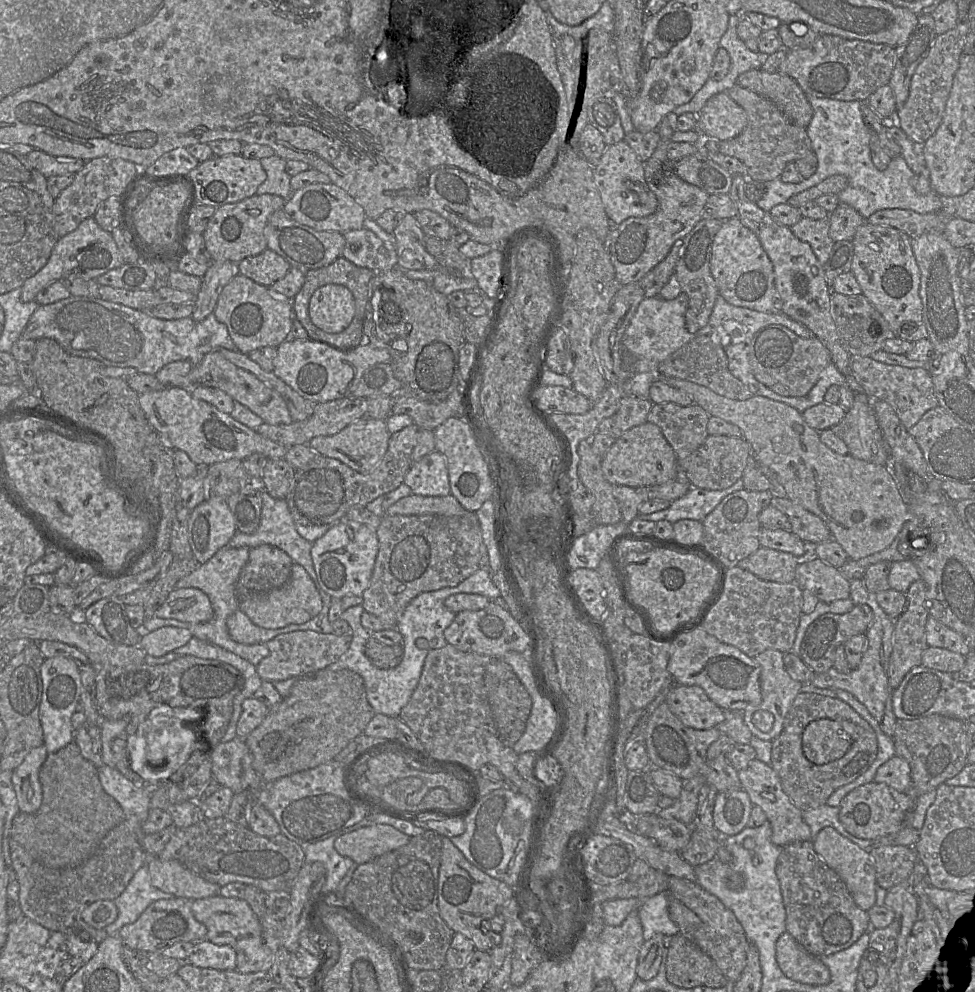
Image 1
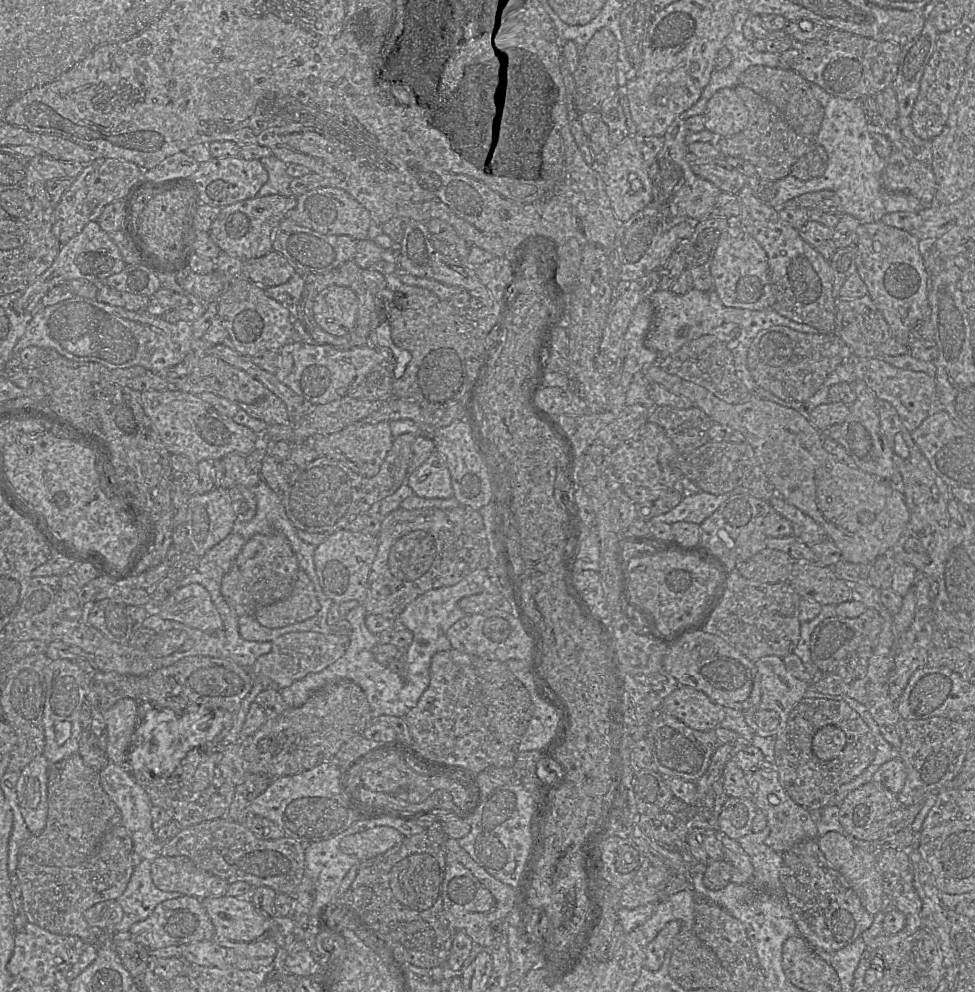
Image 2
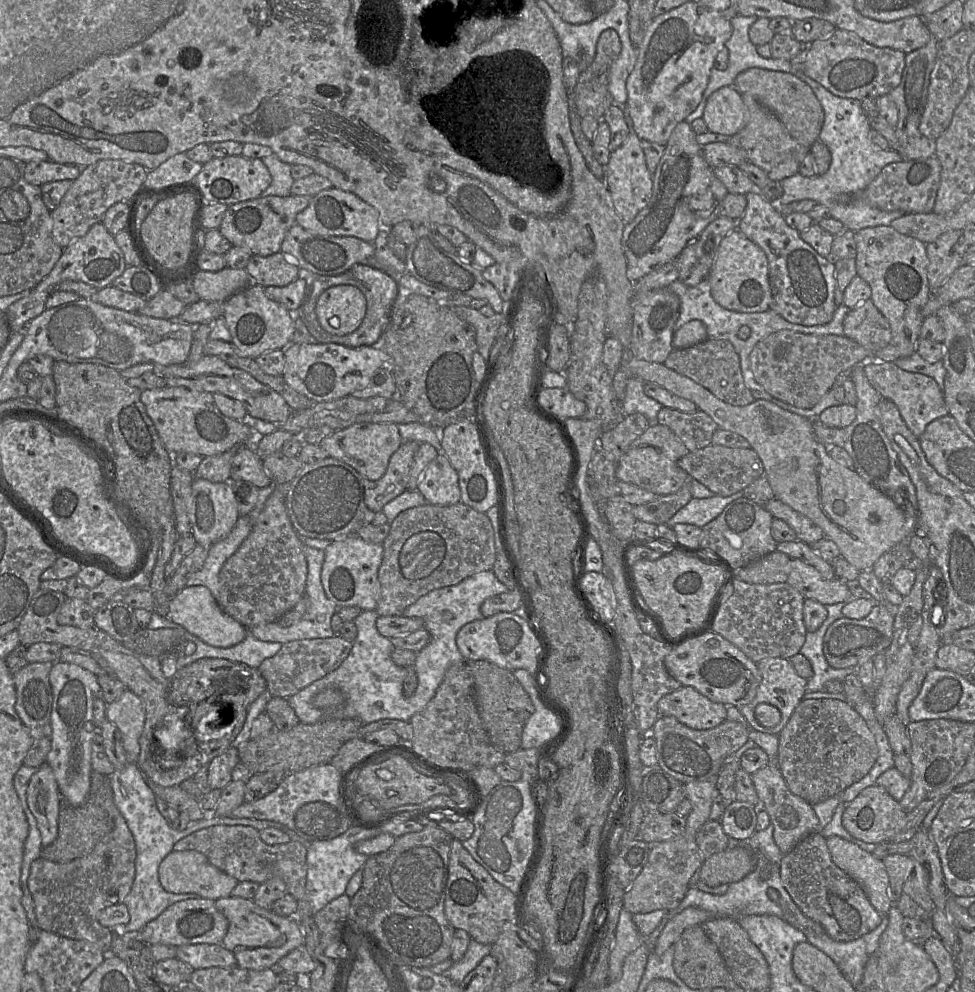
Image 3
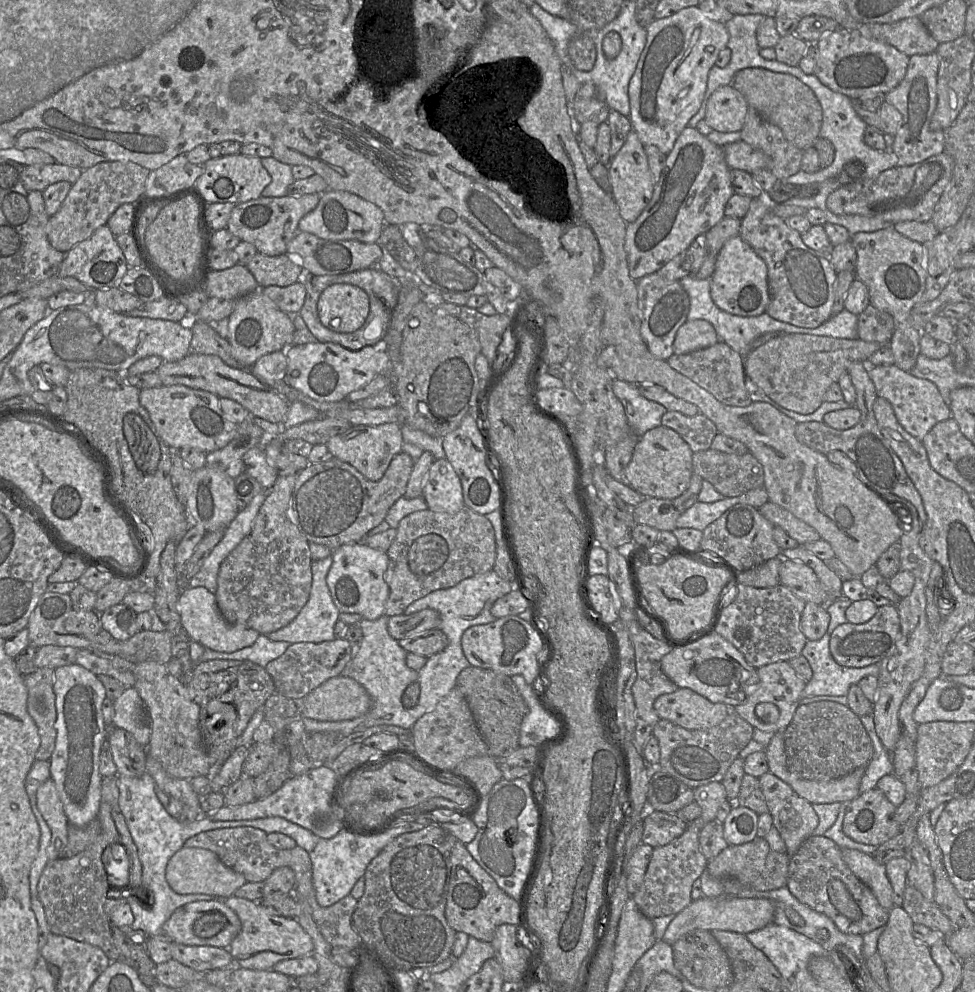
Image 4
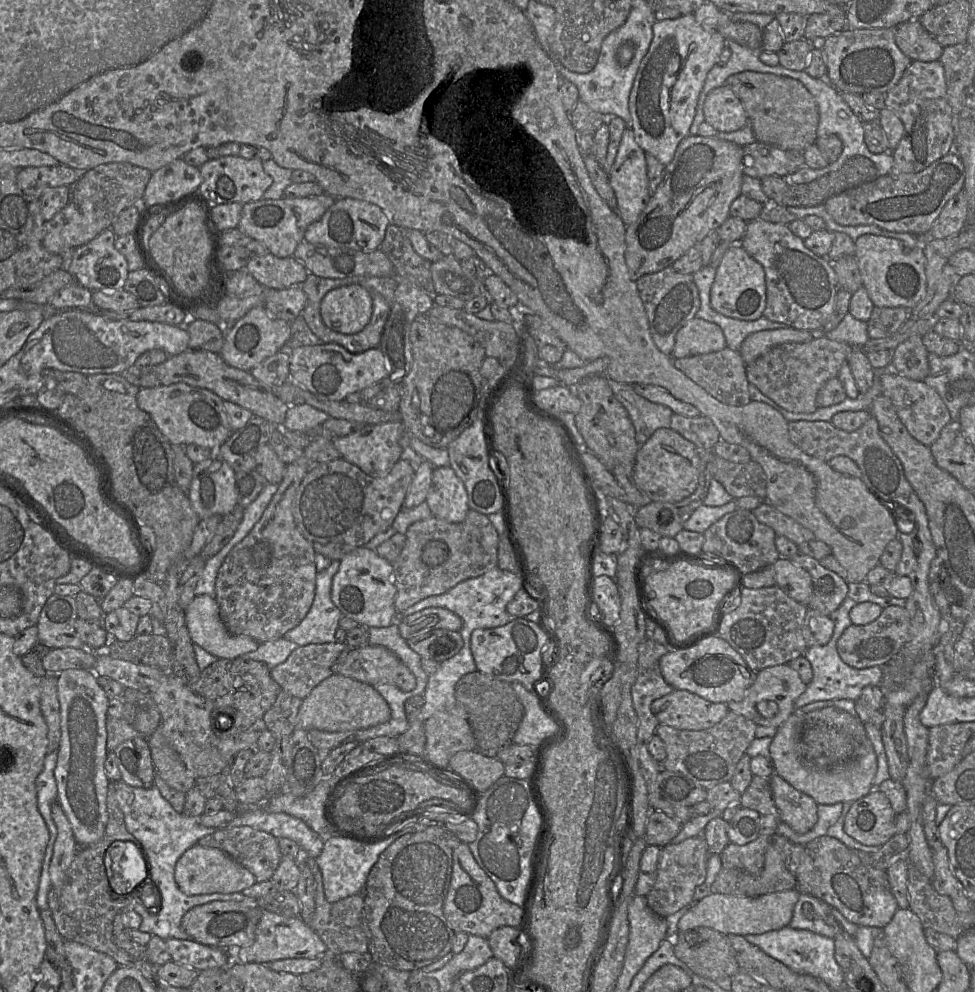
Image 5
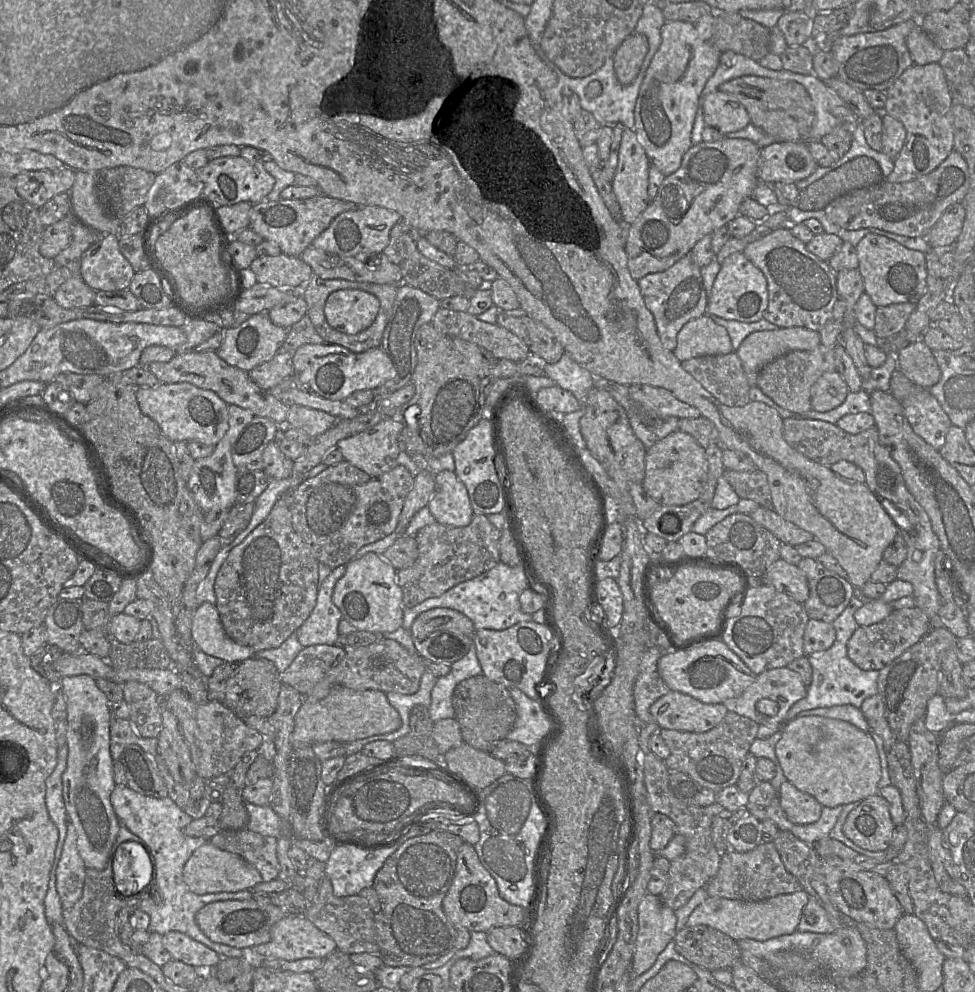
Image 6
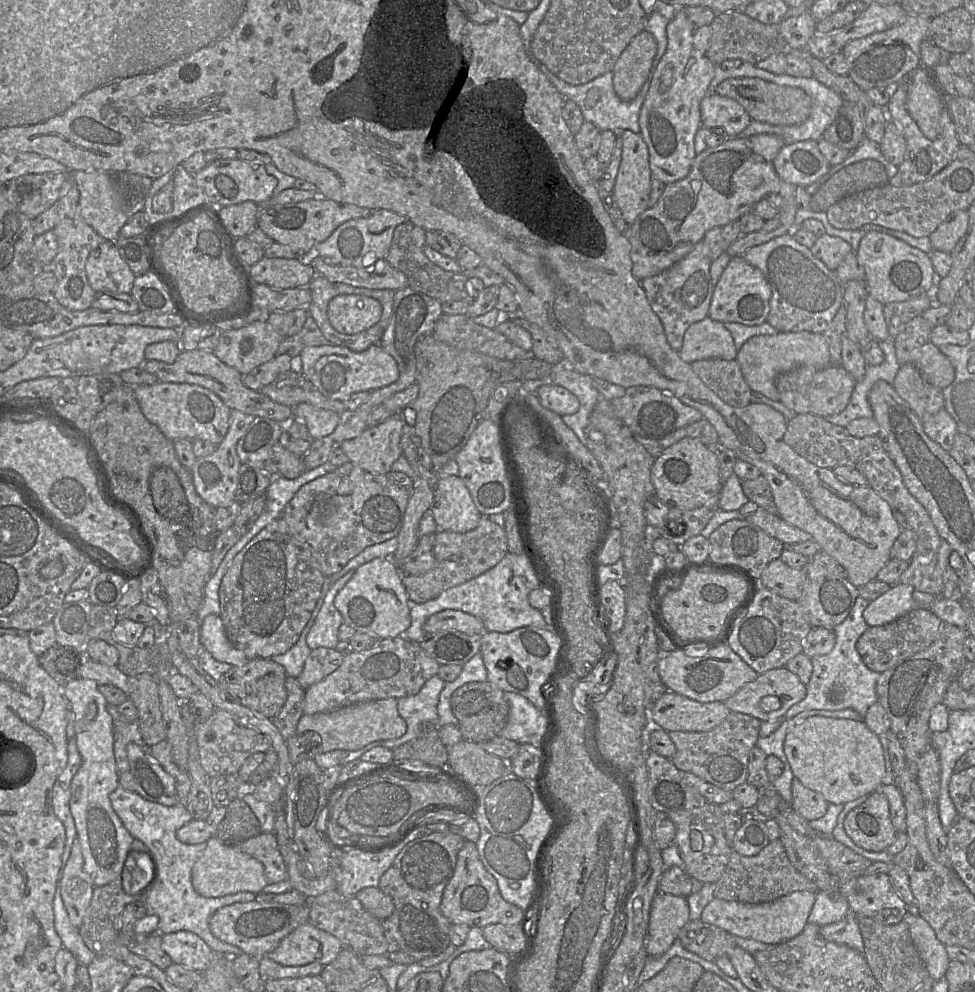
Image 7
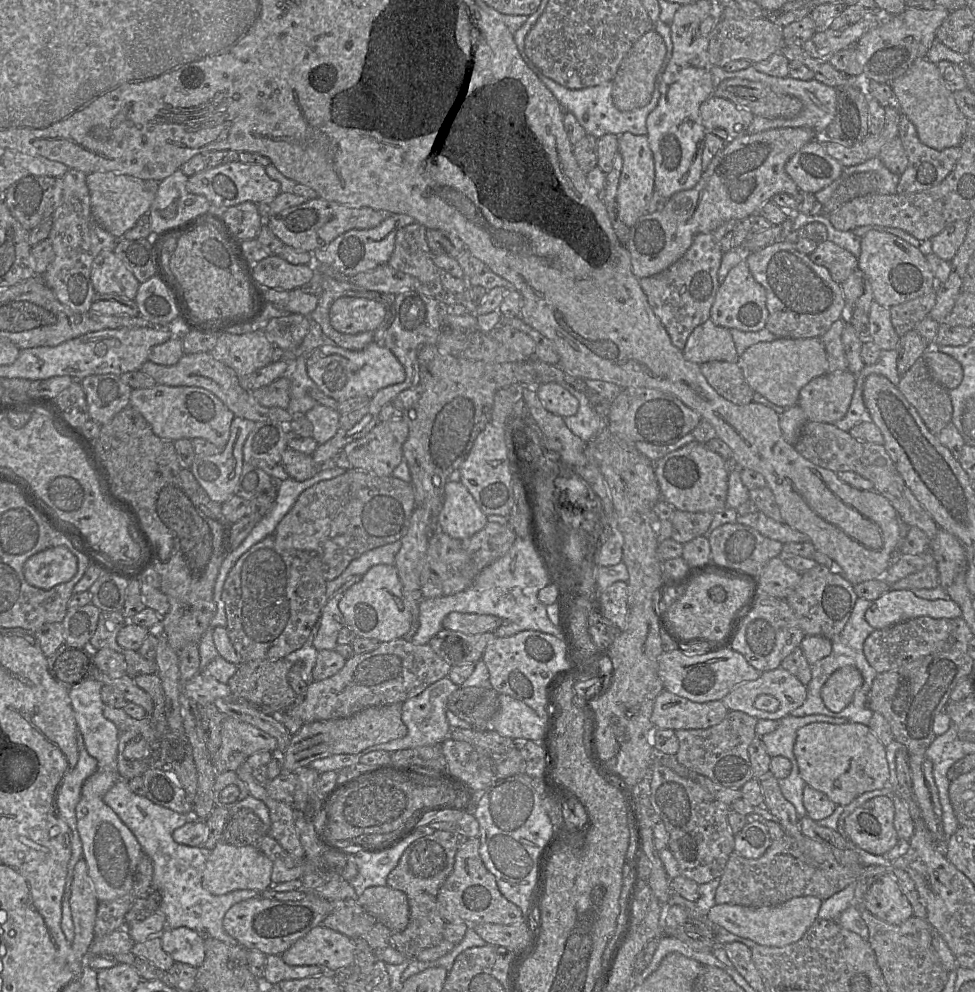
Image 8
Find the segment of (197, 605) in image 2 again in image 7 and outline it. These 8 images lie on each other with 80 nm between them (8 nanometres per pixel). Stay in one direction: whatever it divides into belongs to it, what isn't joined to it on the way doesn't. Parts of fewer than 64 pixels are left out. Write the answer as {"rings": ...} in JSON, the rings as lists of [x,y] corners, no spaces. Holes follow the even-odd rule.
{"rings":[[[209,614],[200,622],[200,643],[219,662],[240,666],[249,660],[229,641],[219,615]]]}

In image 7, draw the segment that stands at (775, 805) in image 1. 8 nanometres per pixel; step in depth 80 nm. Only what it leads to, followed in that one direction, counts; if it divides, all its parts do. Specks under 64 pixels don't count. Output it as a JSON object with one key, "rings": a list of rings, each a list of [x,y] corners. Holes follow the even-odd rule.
{"rings":[[[799,780],[792,782],[791,808],[807,821],[822,818],[828,809],[828,803],[818,792],[805,787]]]}

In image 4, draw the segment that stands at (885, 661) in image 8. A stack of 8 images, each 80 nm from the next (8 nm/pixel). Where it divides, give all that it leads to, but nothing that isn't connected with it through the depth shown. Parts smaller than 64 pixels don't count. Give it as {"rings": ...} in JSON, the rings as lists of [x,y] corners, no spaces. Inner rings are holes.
{"rings":[[[896,605],[878,607],[876,614],[866,623],[846,622],[837,626],[831,634],[829,649],[834,660],[841,666],[861,668],[879,664],[895,651],[901,636],[900,619]]]}

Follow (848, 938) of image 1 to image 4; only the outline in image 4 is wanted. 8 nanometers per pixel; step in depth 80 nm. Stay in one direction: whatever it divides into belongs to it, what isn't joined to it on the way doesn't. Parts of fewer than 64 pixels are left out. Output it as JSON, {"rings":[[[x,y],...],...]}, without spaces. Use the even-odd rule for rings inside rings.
{"rings":[[[811,835],[797,852],[790,856],[786,887],[801,903],[827,915],[843,933],[864,935],[885,926],[889,919],[890,909],[880,905],[871,888],[861,881],[844,862],[841,847],[824,835]]]}

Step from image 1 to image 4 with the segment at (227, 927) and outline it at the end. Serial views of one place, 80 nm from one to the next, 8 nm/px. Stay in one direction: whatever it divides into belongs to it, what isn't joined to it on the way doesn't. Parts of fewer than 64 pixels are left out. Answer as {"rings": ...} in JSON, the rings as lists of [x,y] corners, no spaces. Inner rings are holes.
{"rings":[[[234,896],[225,899],[224,903],[237,914],[241,923],[239,933],[225,948],[241,968],[273,970],[274,965],[280,961],[312,956],[313,942],[296,919],[274,915],[256,901]]]}

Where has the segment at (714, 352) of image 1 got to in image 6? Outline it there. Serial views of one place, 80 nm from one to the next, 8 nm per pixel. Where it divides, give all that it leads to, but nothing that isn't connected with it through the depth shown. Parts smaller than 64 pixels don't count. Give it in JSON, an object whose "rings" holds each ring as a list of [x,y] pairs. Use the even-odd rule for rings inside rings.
{"rings":[[[736,351],[691,358],[681,366],[722,404],[742,407],[750,401],[750,384]]]}

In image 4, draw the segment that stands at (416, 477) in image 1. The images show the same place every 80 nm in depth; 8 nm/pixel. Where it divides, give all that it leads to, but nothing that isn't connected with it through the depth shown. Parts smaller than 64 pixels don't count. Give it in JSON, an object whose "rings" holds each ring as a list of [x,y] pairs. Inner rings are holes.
{"rings":[[[447,458],[432,463],[422,496],[434,511],[454,514],[465,506],[460,478]]]}

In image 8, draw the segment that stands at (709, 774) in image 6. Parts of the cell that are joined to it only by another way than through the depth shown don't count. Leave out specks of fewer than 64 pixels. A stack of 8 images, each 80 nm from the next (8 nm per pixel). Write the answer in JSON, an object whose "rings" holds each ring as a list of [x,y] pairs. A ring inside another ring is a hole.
{"rings":[[[730,710],[719,724],[710,728],[676,730],[675,735],[679,741],[676,759],[693,773],[708,777],[724,787],[741,789],[753,779],[748,748],[757,737],[757,721],[757,718],[742,711]]]}

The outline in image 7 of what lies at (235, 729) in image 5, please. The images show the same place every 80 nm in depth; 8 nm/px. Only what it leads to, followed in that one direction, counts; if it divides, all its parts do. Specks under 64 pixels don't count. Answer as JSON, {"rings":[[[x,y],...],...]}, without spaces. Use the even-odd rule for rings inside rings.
{"rings":[[[249,659],[245,664],[232,666],[218,681],[221,695],[226,700],[245,706],[254,713],[273,719],[283,707],[287,692],[285,668],[272,659]]]}

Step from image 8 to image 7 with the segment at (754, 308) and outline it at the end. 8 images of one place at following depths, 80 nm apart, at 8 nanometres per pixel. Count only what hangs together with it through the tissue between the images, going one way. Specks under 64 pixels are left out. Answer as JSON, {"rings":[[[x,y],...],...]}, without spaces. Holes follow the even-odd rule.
{"rings":[[[744,255],[730,259],[716,283],[709,307],[709,316],[719,322],[734,322],[754,326],[766,322],[770,310],[771,288],[762,272],[750,264]]]}

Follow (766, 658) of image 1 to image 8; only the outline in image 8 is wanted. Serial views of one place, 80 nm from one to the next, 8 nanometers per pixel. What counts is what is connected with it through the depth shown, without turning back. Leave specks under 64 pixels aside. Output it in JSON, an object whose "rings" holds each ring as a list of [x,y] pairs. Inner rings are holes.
{"rings":[[[778,667],[762,672],[756,680],[738,685],[722,701],[729,711],[742,711],[757,719],[779,721],[800,707],[805,702],[806,696],[807,686],[803,685],[796,676],[787,670]]]}

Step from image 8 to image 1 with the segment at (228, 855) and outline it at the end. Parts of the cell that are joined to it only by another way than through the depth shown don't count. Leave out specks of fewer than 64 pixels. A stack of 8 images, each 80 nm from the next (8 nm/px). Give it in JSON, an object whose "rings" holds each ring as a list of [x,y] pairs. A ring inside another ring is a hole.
{"rings":[[[148,856],[147,865],[150,883],[175,897],[197,900],[220,893],[221,886],[204,880],[176,860]]]}

